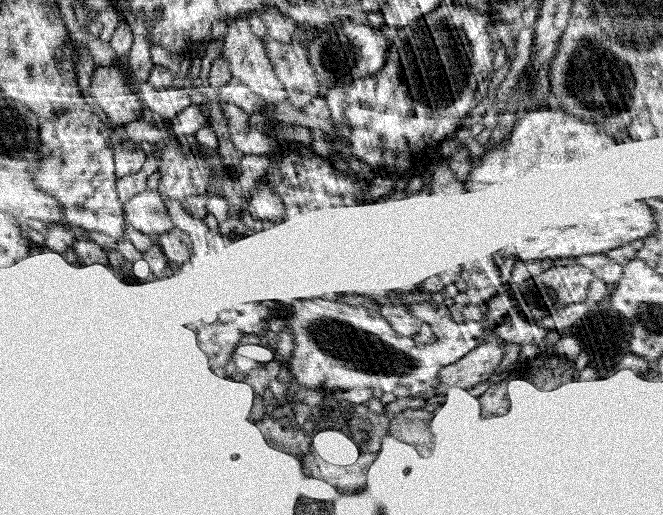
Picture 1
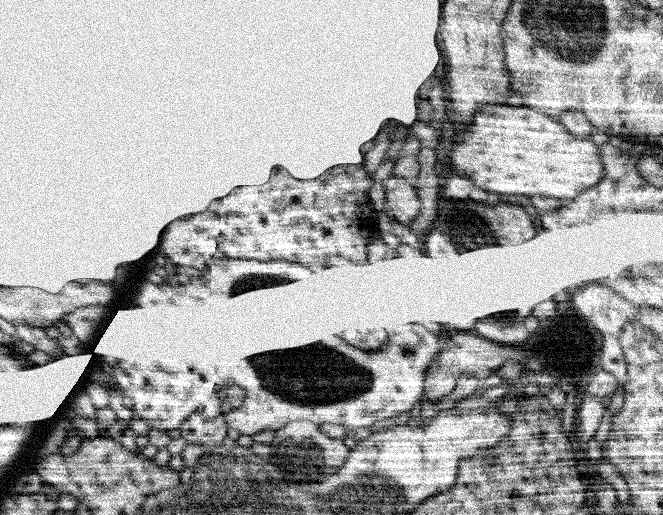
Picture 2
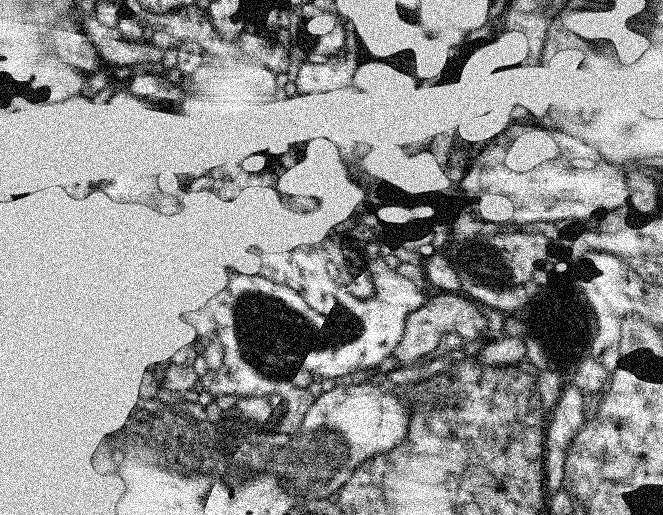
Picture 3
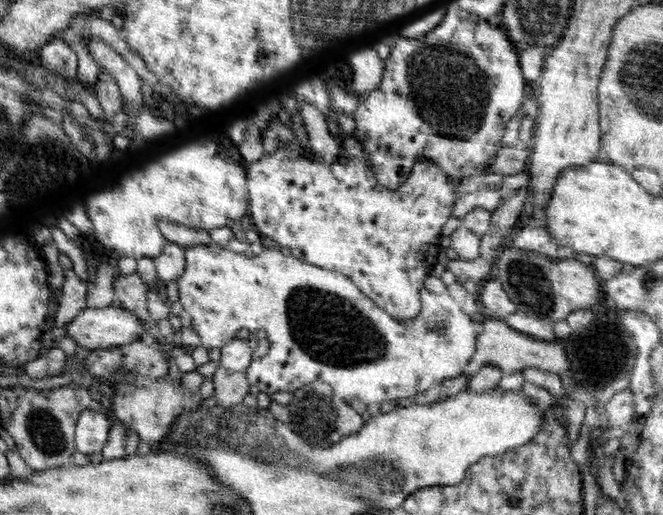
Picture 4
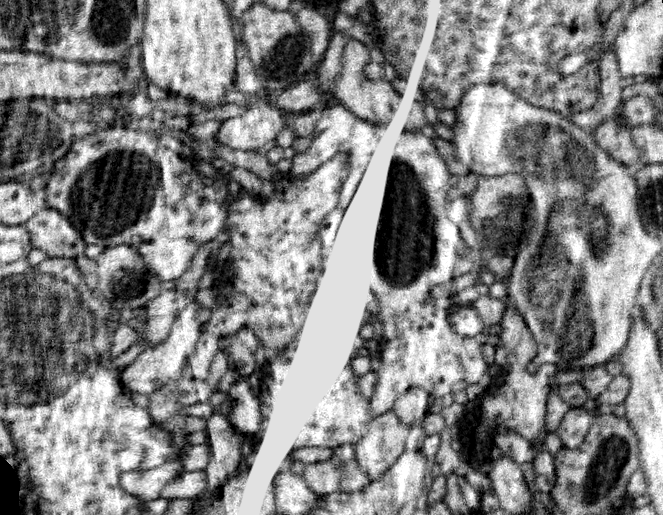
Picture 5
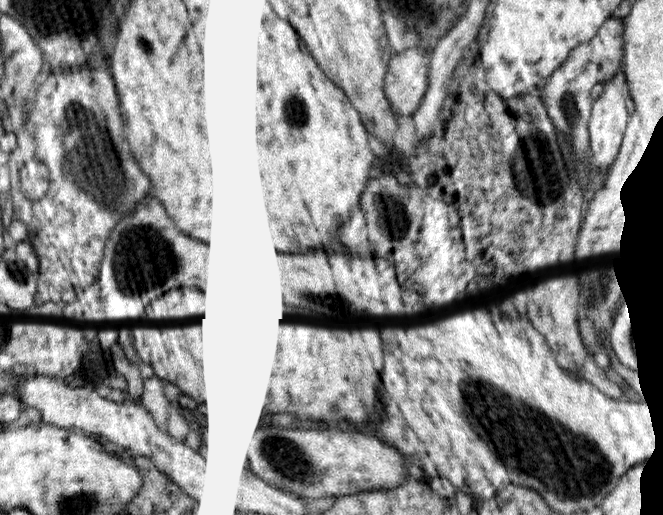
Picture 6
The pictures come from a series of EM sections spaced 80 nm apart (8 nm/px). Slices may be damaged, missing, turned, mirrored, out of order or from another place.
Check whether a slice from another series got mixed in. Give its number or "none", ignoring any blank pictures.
6

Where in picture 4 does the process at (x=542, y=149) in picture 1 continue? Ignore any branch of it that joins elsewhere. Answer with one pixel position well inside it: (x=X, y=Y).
(x=600, y=208)

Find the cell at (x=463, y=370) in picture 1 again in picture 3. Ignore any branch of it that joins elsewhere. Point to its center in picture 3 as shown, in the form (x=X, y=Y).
(x=449, y=313)

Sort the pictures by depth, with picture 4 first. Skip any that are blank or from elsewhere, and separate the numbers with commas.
4, 2, 3, 5, 1

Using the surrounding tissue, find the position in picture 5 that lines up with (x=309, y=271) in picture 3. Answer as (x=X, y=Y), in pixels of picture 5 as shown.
(x=300, y=213)

